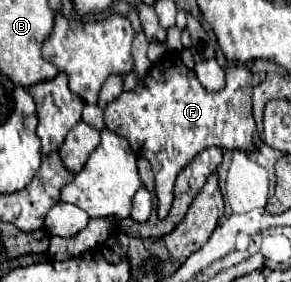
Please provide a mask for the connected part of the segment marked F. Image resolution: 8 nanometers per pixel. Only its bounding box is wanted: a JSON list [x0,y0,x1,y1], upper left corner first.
[105,52,255,220]

